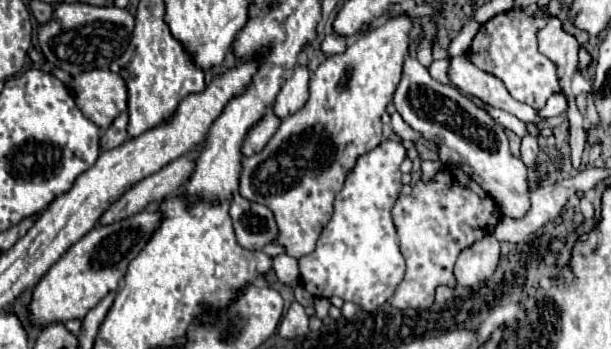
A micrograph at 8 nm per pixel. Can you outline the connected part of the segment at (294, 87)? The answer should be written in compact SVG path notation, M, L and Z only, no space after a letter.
M296 66L294 74L282 84L272 110L280 120L284 120L296 114L306 104L306 100L308 100L308 70L304 66Z

